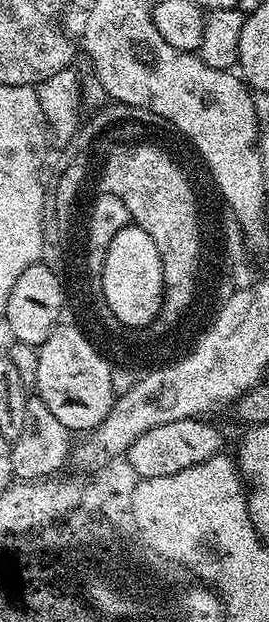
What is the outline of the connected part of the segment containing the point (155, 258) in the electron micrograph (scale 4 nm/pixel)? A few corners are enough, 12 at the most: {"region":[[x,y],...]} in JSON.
{"region":[[145,229],[113,237],[103,287],[125,325],[163,301],[161,253]]}

